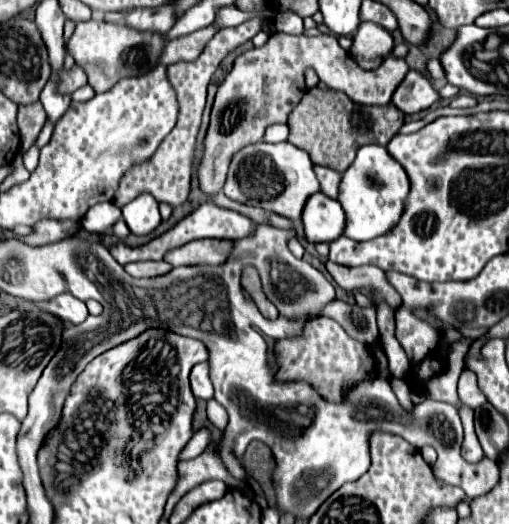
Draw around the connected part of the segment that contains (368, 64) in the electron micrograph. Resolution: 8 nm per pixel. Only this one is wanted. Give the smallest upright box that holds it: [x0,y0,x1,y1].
[350,22,394,70]

